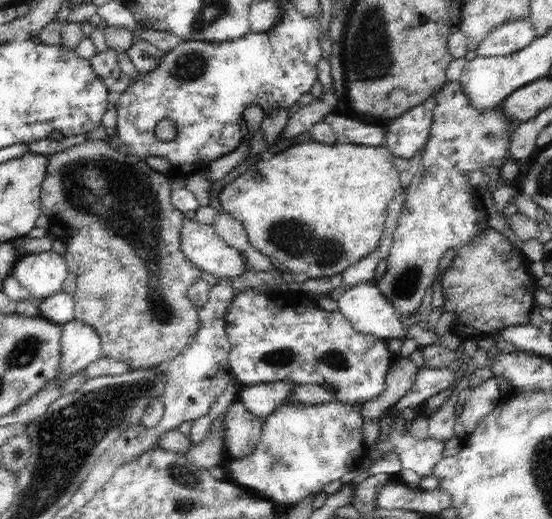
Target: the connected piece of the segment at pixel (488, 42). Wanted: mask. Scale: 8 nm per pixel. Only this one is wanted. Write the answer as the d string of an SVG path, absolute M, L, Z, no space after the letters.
M530 17L500 24L480 42L477 56L510 56L534 40L534 25Z

